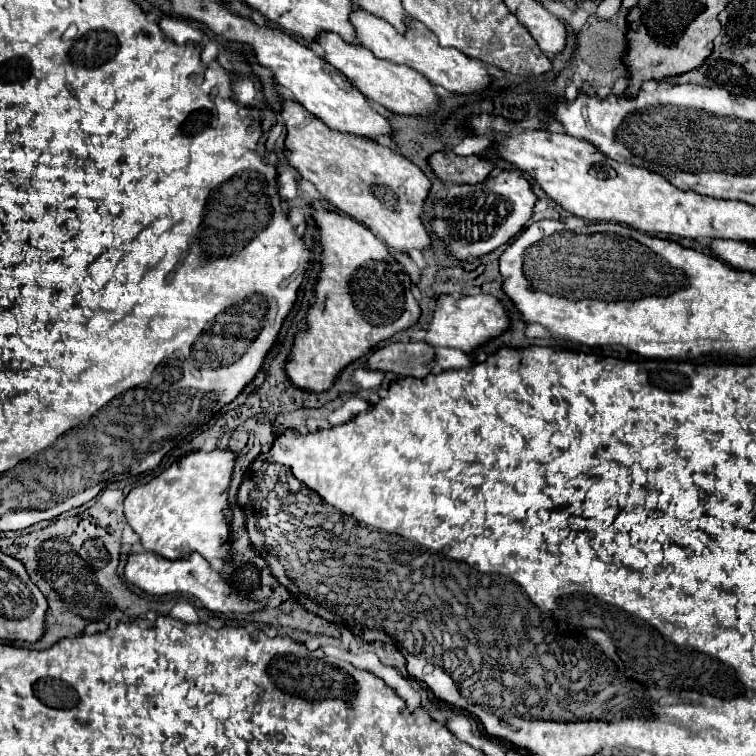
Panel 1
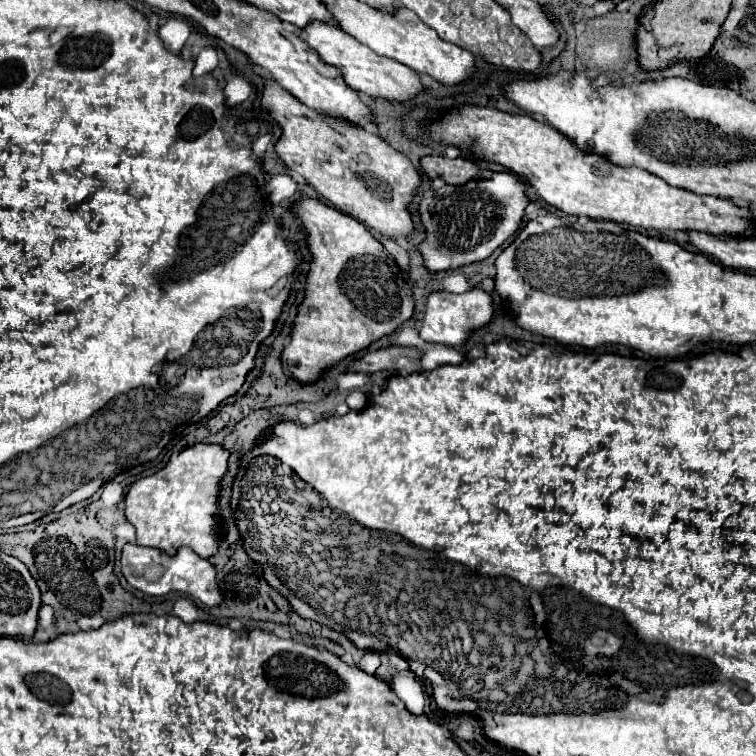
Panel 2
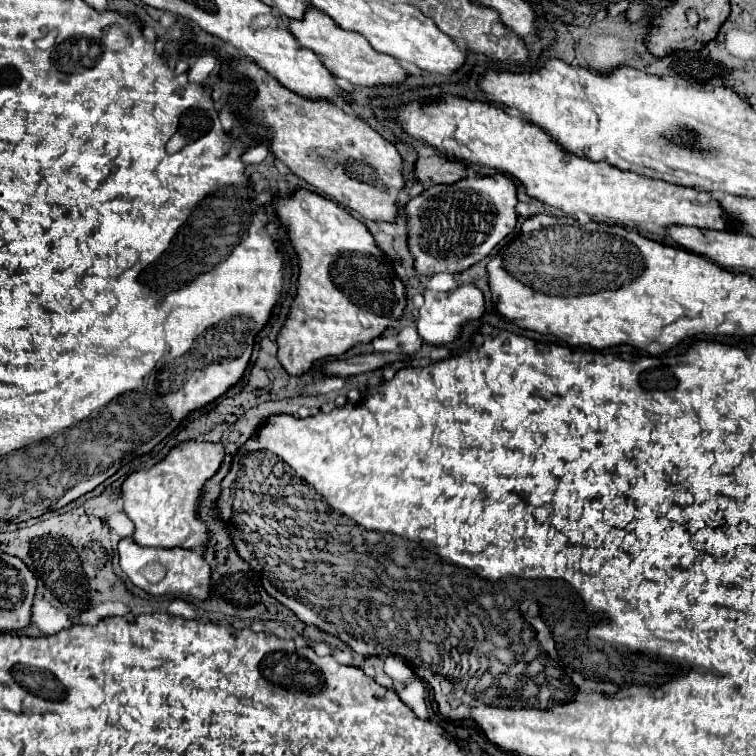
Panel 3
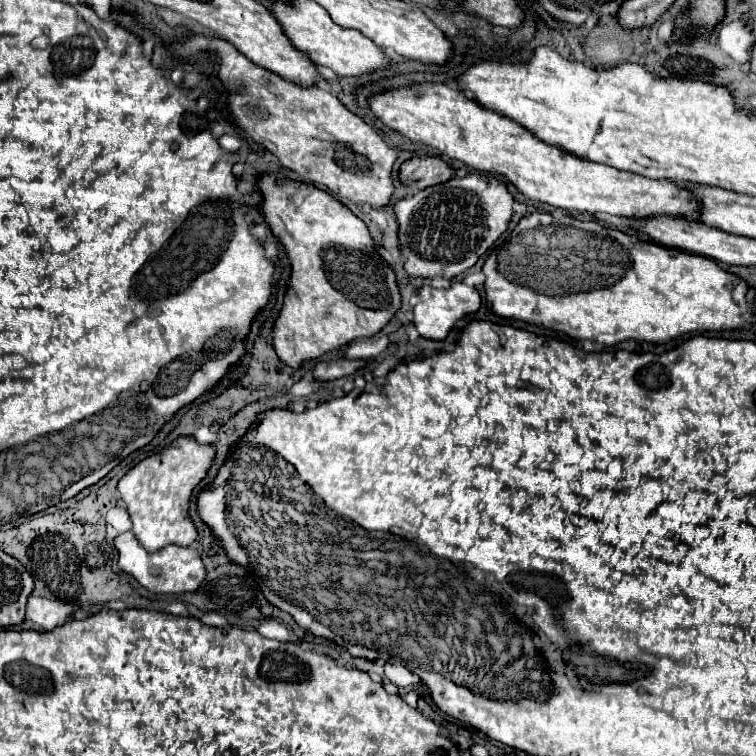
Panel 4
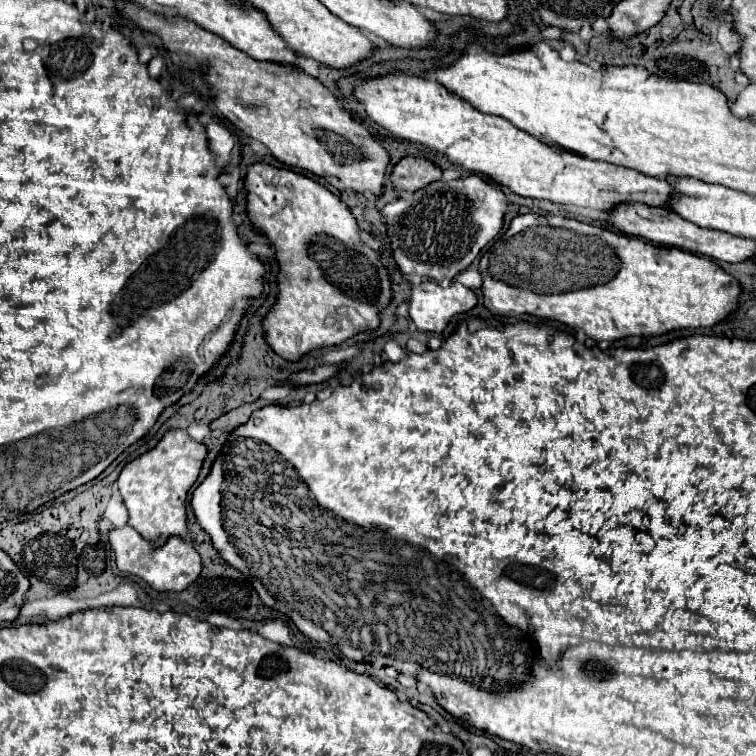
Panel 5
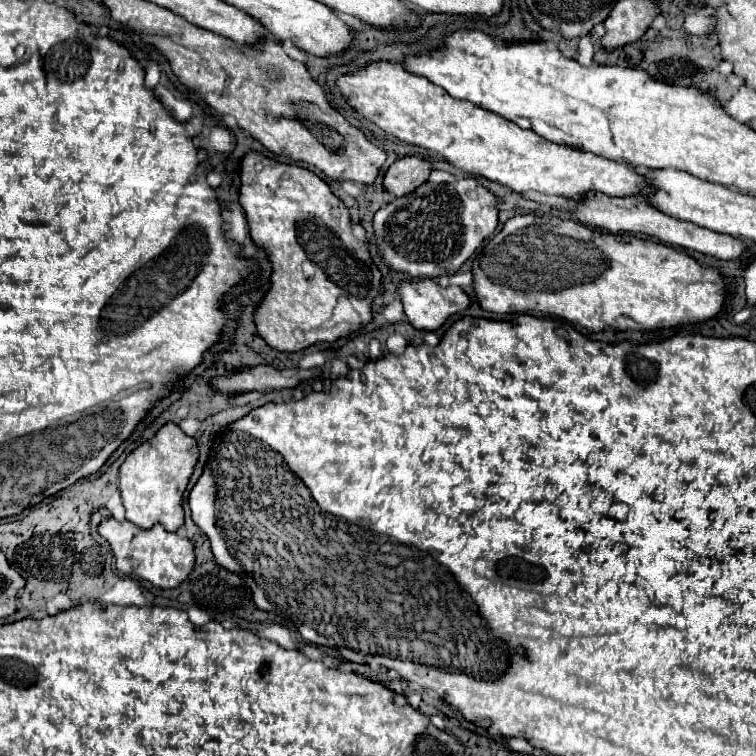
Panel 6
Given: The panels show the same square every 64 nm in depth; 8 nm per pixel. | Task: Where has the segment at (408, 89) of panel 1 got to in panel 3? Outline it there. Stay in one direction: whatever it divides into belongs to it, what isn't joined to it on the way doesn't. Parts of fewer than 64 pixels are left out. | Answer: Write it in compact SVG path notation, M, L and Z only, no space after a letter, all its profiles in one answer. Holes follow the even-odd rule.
M316 6L310 8L310 12L306 12L306 16L302 20L288 20L288 30L292 32L292 36L298 42L302 42L304 48L310 48L332 74L346 78L354 86L400 84L404 80L404 76L408 74L398 64L398 60L394 60L392 56L386 56L382 52L374 52L374 48L370 48L370 42L362 34L342 30L340 26L334 24L334 20L330 16L326 16L326 12L322 12Z

